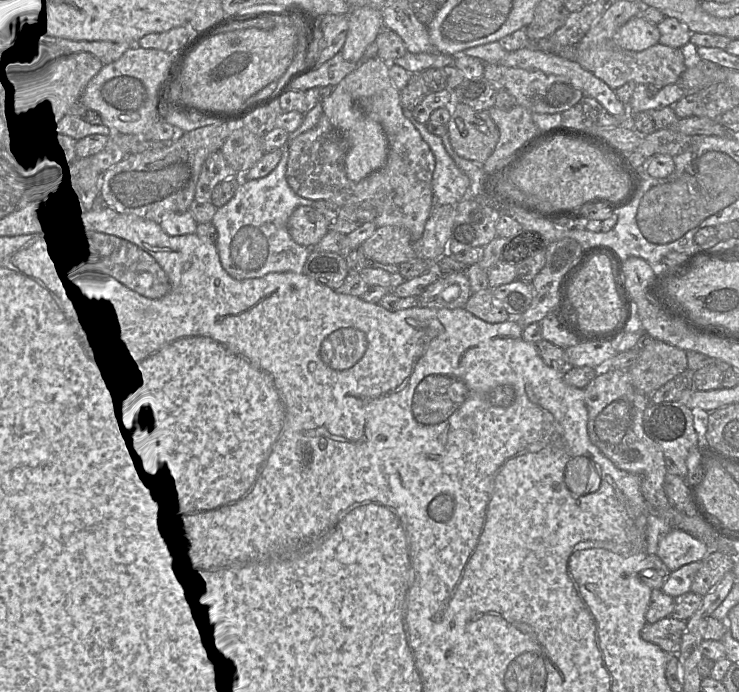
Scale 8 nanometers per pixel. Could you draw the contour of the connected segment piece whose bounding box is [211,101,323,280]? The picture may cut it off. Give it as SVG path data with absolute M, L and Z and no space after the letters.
M322 102L305 114L302 124L289 133L281 147L282 156L267 176L256 180L243 180L231 200L218 208L211 224L217 231L215 246L223 269L234 279L263 277L269 273L302 273L310 248L295 243L287 229L292 212L299 206L312 206L313 200L295 194L286 180L289 149L300 134L312 129L323 114Z

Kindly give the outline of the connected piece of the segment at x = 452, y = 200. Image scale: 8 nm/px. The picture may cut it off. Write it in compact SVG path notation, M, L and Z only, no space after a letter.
M403 107L403 113L420 132L435 157L435 169L432 175L433 206L457 205L468 197L469 177L448 154L441 136L431 134L424 124L414 118L411 110Z

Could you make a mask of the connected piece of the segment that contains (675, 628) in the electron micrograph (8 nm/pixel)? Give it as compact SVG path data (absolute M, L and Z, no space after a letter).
M665 617L655 623L646 623L641 629L641 637L658 645L667 654L678 654L686 629L686 621Z

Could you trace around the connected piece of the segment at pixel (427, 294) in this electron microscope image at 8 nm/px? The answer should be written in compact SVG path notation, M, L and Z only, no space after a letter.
M466 273L440 275L419 296L418 307L464 308L472 291Z

